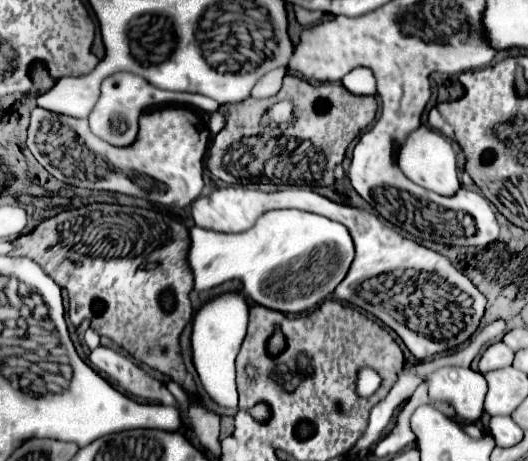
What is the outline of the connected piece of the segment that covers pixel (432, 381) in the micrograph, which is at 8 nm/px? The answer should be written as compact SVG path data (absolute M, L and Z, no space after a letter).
M439 368L425 376L429 398L451 402L459 422L476 422L483 414L487 382L471 368Z

